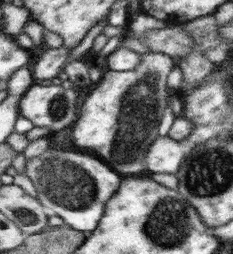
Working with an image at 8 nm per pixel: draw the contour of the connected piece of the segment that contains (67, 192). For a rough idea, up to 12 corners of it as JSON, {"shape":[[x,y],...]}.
{"shape":[[83,151],[25,160],[37,201],[92,232],[119,175]]}

